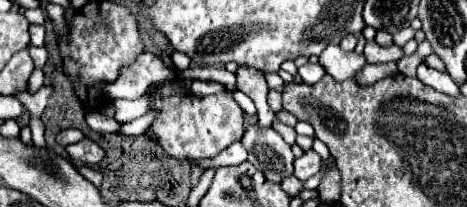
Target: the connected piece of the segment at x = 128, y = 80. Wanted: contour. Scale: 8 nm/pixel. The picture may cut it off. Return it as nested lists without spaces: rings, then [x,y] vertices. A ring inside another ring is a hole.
[[[140,53],[132,65],[126,65],[120,71],[120,77],[114,83],[104,85],[102,95],[108,99],[126,97],[126,99],[138,99],[146,95],[148,87],[156,83],[166,83],[174,79],[174,69],[166,67],[156,55],[152,53]]]

